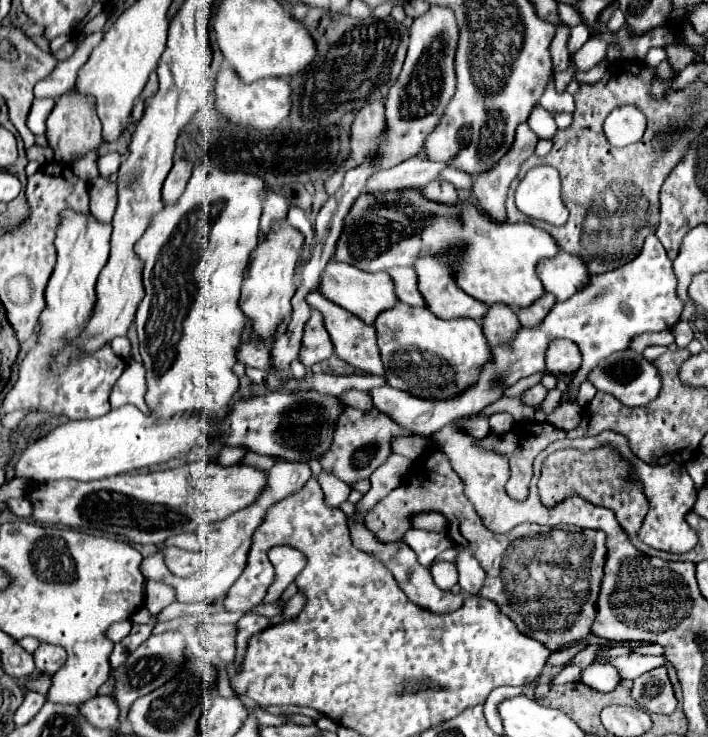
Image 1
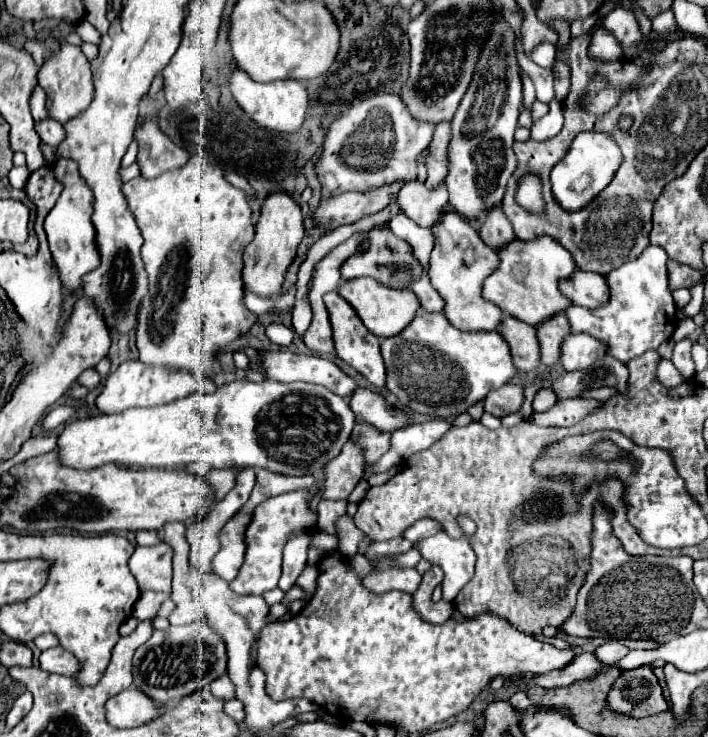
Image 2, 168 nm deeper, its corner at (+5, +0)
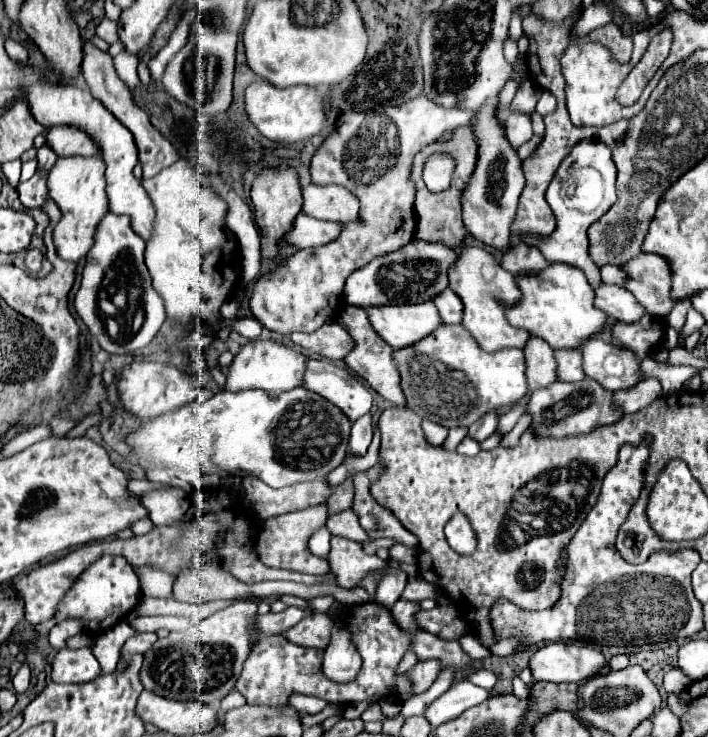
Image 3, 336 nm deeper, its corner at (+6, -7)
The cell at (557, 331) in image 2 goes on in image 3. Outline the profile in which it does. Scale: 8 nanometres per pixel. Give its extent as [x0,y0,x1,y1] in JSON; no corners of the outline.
[556,350,586,382]

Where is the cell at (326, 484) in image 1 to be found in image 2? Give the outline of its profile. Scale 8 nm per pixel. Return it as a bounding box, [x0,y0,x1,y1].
[317,499,347,535]

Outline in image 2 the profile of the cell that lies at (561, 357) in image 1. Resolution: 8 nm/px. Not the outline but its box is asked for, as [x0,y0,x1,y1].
[561,335,607,371]

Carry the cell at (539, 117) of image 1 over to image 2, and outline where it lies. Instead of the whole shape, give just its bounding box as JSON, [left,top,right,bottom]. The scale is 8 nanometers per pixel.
[521,75,535,111]

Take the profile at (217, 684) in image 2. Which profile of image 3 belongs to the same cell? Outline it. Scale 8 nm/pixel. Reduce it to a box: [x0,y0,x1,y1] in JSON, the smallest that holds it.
[220,690,246,712]

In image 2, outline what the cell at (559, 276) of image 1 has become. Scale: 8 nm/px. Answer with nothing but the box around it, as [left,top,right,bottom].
[559,269,607,307]

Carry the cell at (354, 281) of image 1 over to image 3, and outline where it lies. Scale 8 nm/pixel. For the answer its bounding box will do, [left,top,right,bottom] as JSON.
[366,302,442,350]

